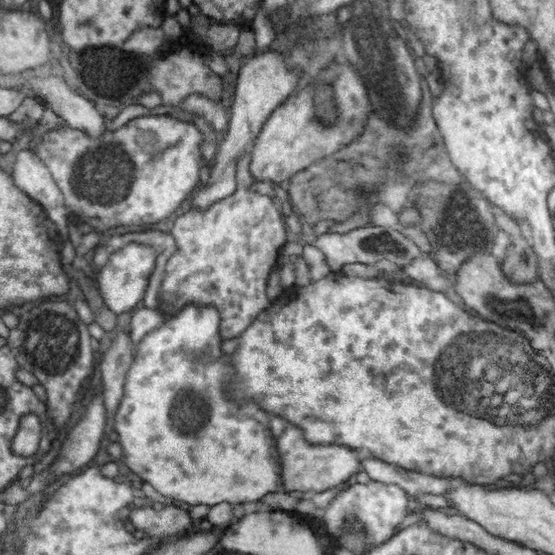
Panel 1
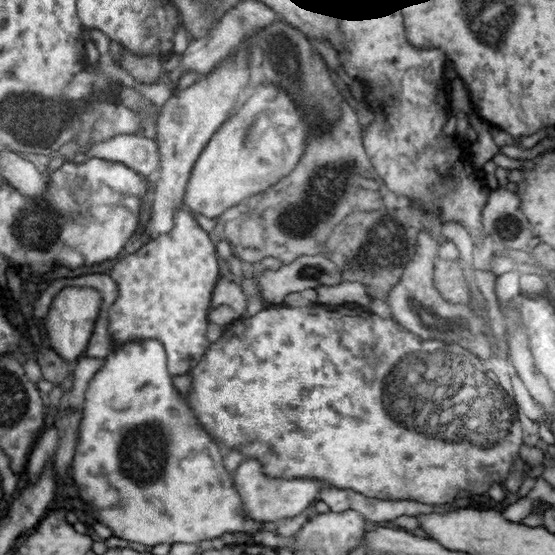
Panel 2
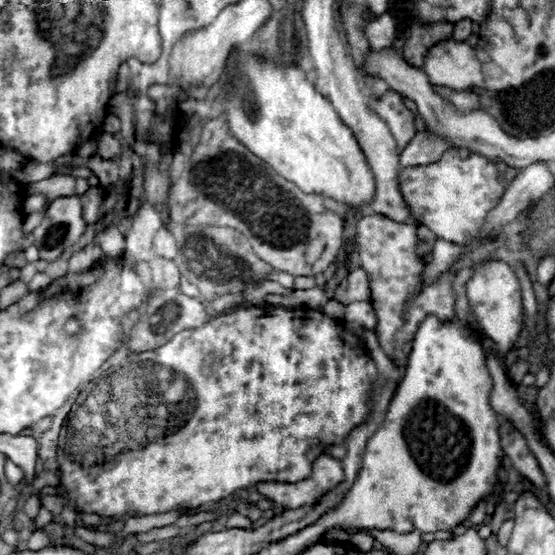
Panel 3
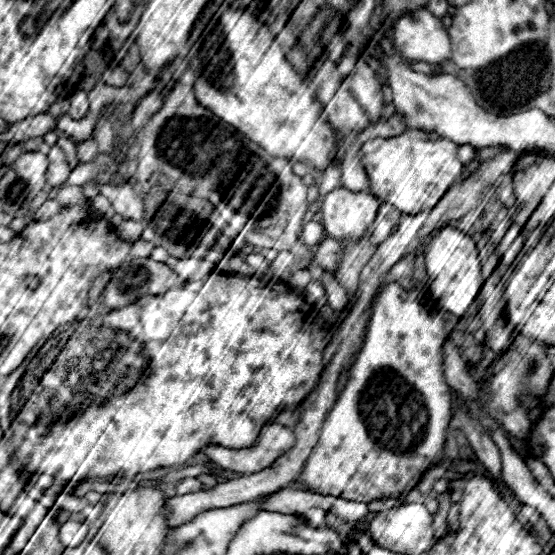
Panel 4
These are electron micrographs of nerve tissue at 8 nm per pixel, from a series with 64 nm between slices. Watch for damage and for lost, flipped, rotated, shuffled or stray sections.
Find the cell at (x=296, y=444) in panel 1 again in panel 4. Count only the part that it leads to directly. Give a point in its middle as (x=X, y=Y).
(x=275, y=440)

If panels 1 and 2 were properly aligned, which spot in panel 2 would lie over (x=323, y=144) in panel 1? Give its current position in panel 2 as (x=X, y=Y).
(x=252, y=176)

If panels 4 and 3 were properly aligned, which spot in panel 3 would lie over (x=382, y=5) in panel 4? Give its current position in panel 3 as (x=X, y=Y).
(x=406, y=32)

